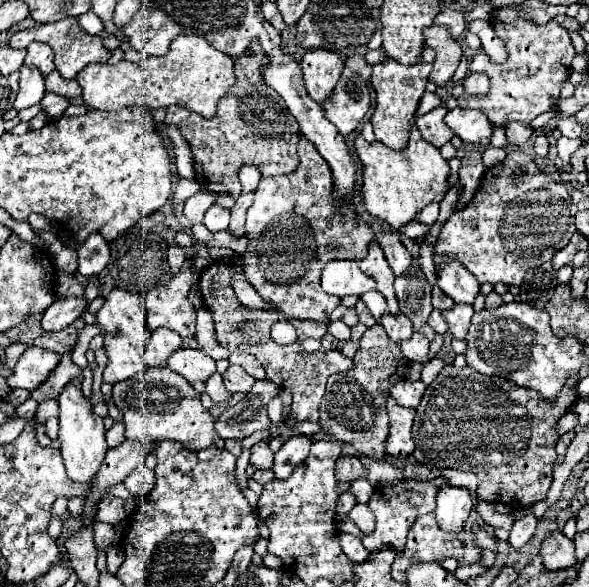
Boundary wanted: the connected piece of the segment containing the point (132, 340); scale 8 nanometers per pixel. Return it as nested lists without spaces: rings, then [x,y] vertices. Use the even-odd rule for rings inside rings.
[[[112,289],[106,297],[104,307],[96,313],[98,325],[106,331],[104,333],[104,349],[108,355],[108,365],[104,369],[104,381],[116,383],[124,379],[132,379],[146,371],[142,351],[148,343],[150,331],[146,329],[146,315],[144,315],[144,297],[136,293],[128,293],[126,289]]]

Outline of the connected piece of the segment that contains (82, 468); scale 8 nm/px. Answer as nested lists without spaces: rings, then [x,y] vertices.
[[[68,383],[64,385],[62,393],[58,395],[60,405],[60,451],[68,469],[68,477],[74,481],[92,481],[96,471],[100,469],[104,455],[108,451],[108,443],[104,439],[104,423],[102,417],[98,417],[92,411],[92,405],[84,399],[78,385]]]

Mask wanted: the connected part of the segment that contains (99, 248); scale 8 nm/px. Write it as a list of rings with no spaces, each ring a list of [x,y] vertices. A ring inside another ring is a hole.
[[[92,233],[78,249],[78,271],[86,277],[98,275],[110,259],[110,249],[108,249],[108,241],[104,241],[104,237],[100,237],[98,233]]]

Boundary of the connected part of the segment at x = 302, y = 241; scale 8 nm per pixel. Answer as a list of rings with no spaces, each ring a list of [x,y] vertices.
[[[302,137],[298,143],[298,155],[300,165],[294,173],[262,179],[258,185],[254,203],[246,215],[244,235],[248,239],[248,249],[242,255],[244,275],[248,283],[260,293],[260,297],[264,297],[264,301],[272,301],[272,305],[276,305],[276,311],[282,311],[292,319],[328,323],[332,311],[340,305],[340,297],[332,297],[320,291],[320,271],[332,259],[360,259],[360,255],[364,257],[368,243],[374,239],[374,231],[358,213],[340,213],[332,197],[334,181],[330,165],[306,137]]]

